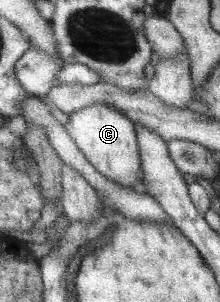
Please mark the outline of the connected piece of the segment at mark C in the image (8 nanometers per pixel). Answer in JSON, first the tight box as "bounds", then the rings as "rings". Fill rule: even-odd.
{"bounds":[65,104,141,188],"rings":[[[94,104],[78,110],[65,125],[67,132],[77,143],[86,159],[108,179],[130,188],[141,177],[141,157],[135,123],[113,105]]]}

